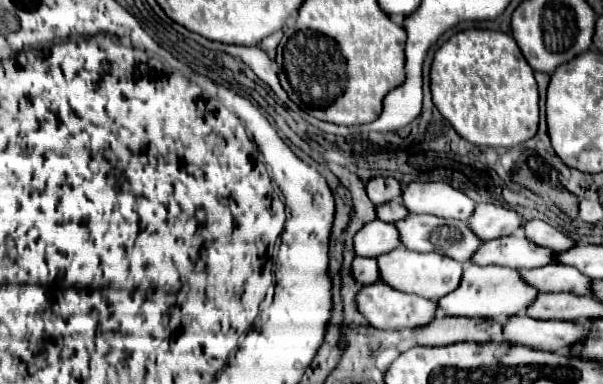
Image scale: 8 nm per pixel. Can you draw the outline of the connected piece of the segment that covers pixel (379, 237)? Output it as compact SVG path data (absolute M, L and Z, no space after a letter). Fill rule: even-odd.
M373 220L365 224L353 238L353 246L357 256L365 258L379 258L381 254L387 254L389 250L395 250L401 246L401 238L397 234L397 228L393 224ZM363 250L363 252L359 252Z

